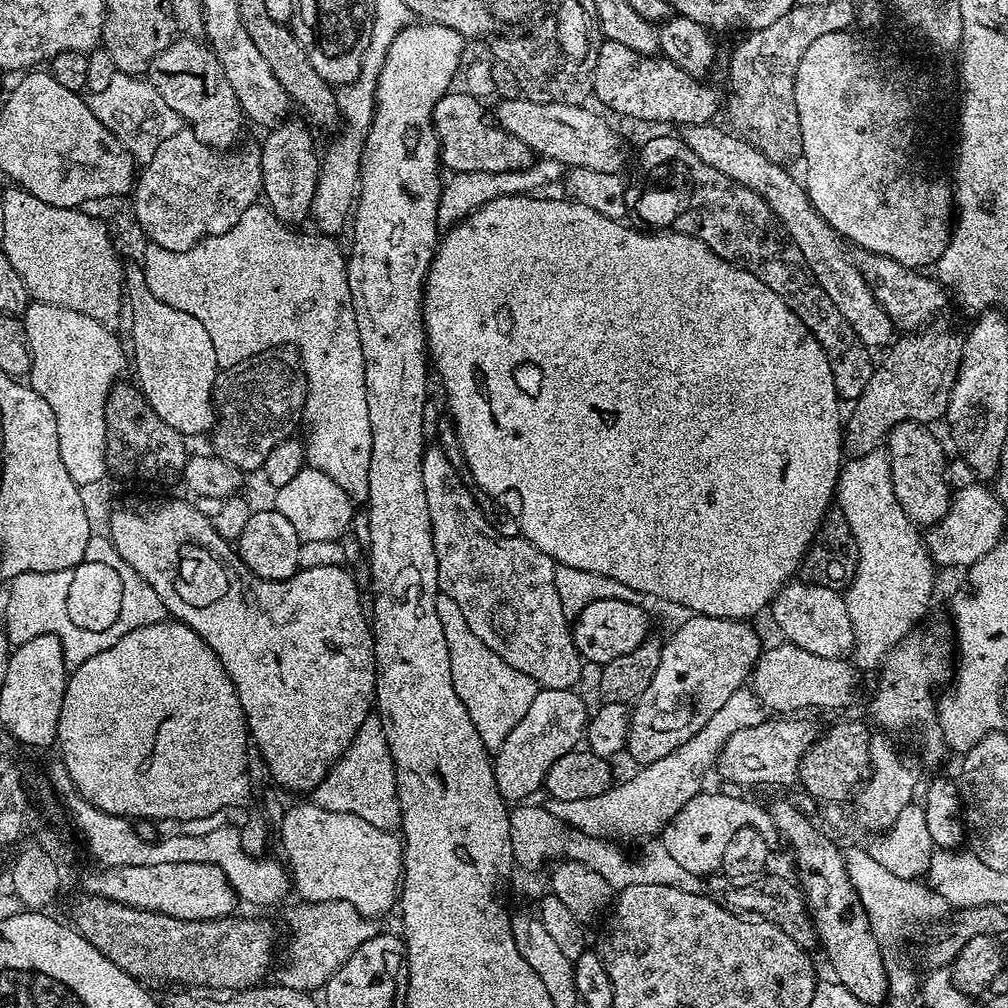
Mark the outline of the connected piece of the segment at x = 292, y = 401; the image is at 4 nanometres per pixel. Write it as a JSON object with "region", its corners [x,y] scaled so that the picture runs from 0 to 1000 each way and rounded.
{"region":[[[289,344],[269,346],[268,351],[250,353],[239,361],[218,365],[210,387],[210,403],[213,405],[213,420],[208,426],[209,447],[228,462],[237,464],[239,469],[258,466],[265,451],[274,440],[287,432],[290,420],[301,410],[302,397],[306,393],[306,377],[298,360],[297,349]]]}

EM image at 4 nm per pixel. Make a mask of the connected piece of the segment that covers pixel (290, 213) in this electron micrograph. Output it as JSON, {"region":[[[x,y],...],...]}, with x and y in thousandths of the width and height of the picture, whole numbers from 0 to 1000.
{"region":[[[283,118],[265,132],[262,143],[257,144],[259,151],[261,197],[265,205],[283,224],[294,224],[297,218],[306,218],[313,179],[317,175],[318,160],[315,151],[310,148],[310,135],[307,124],[301,118]]]}

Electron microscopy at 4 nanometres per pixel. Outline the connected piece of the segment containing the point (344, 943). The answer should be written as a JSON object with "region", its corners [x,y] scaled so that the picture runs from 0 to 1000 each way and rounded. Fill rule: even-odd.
{"region":[[[343,894],[323,895],[298,895],[288,907],[288,919],[290,921],[290,933],[288,935],[288,960],[280,972],[281,979],[292,981],[303,986],[308,982],[318,981],[324,976],[326,969],[333,965],[355,942],[355,938],[361,938],[367,931],[375,927],[374,917],[368,910],[360,909],[349,897]]]}

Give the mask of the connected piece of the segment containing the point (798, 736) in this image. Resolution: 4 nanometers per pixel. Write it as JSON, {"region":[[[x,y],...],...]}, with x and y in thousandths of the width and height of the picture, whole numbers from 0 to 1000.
{"region":[[[759,712],[753,718],[742,718],[736,724],[724,728],[712,755],[712,763],[721,777],[787,778],[794,768],[794,757],[800,744],[808,737],[812,723],[802,714],[792,712]]]}

